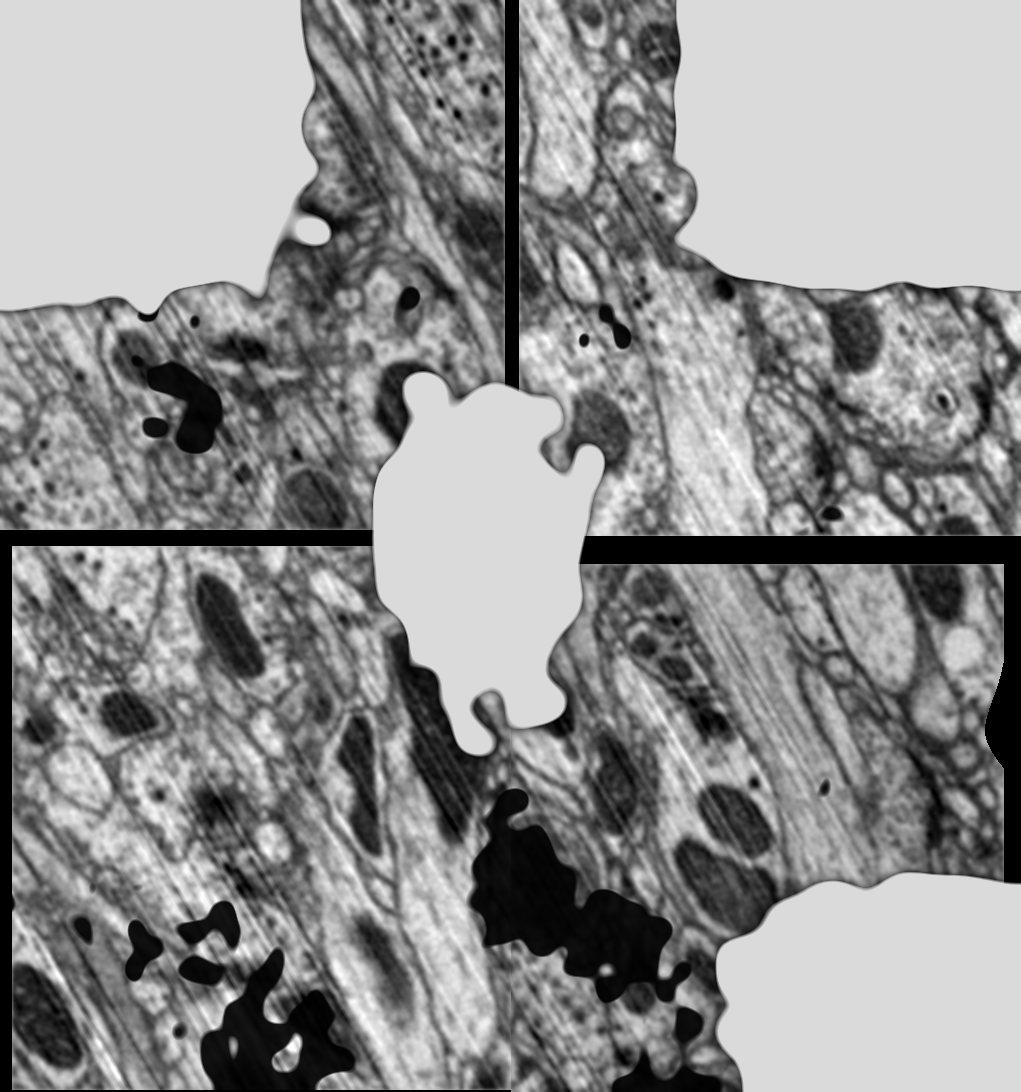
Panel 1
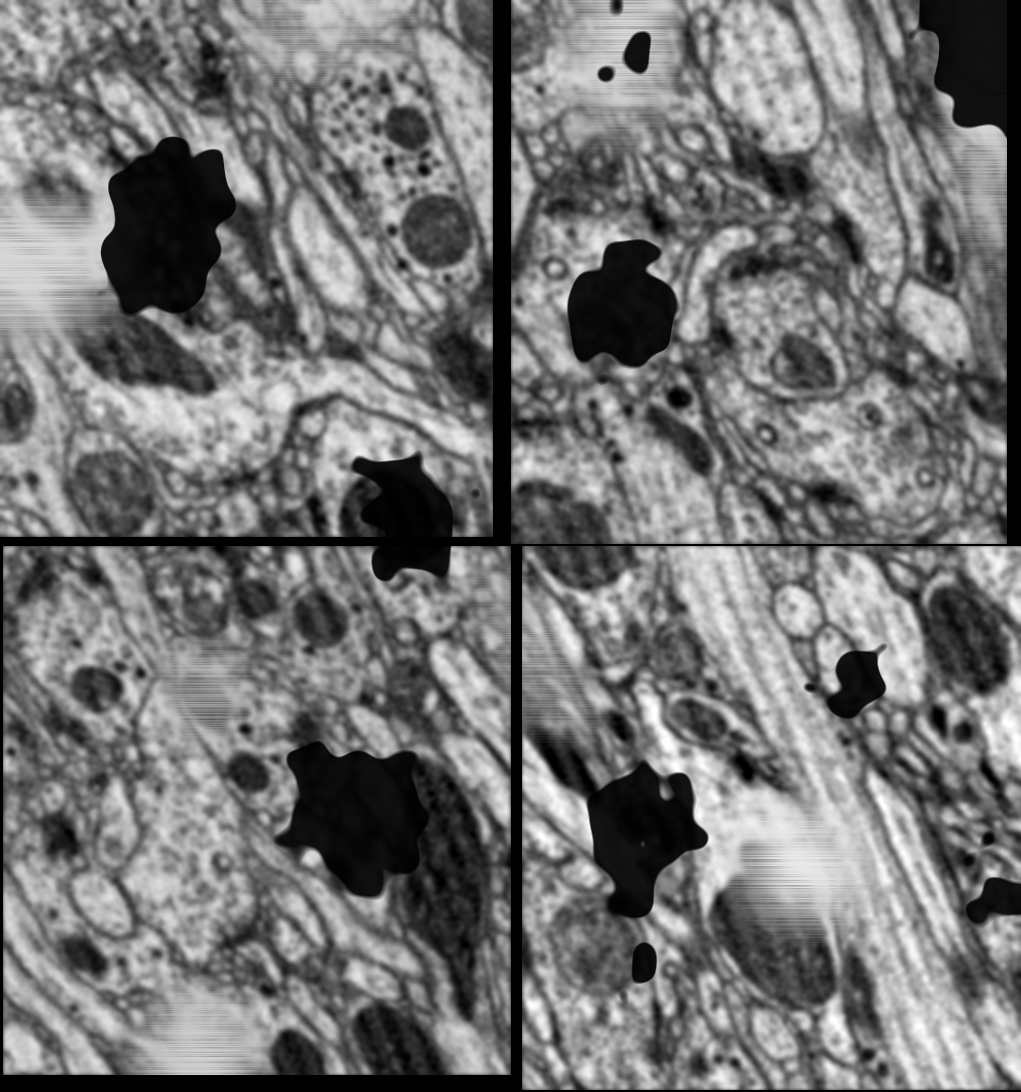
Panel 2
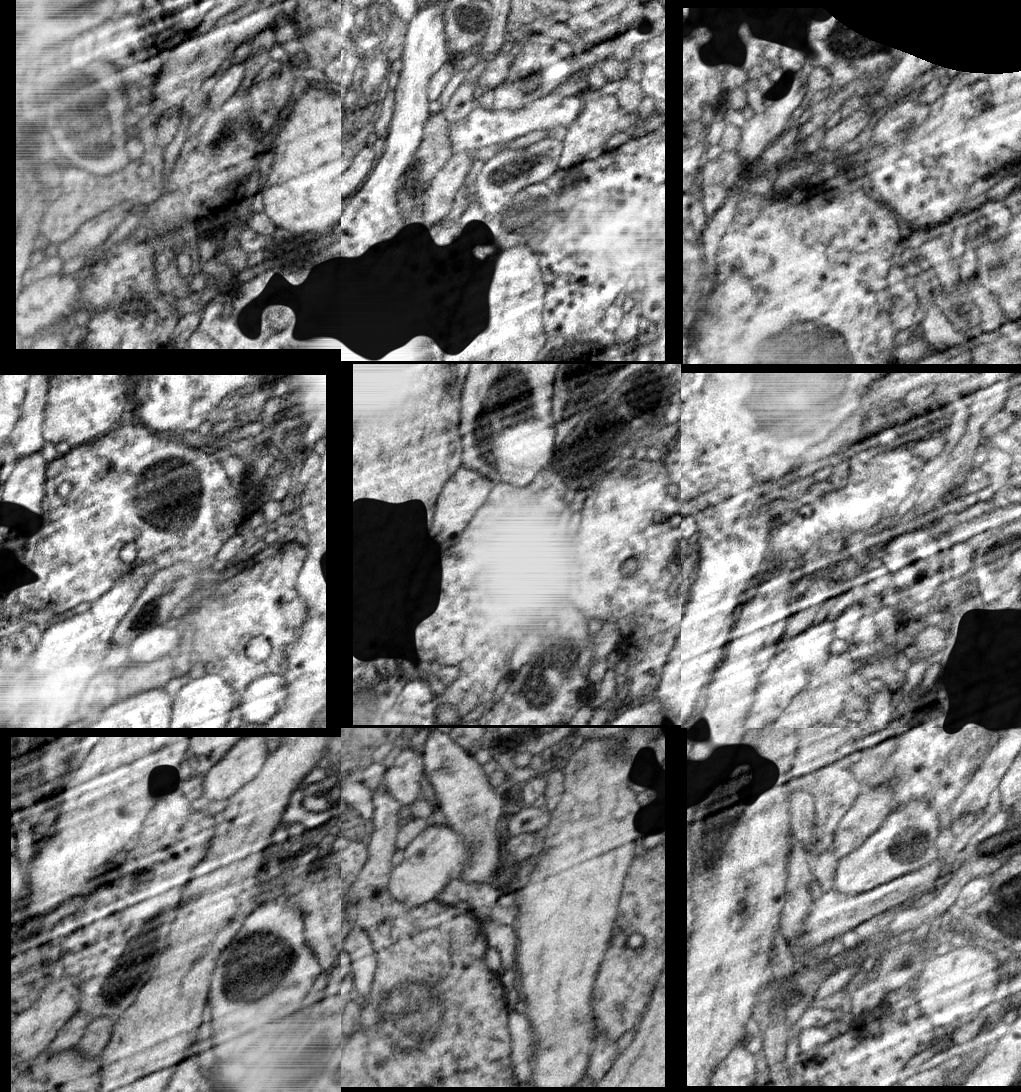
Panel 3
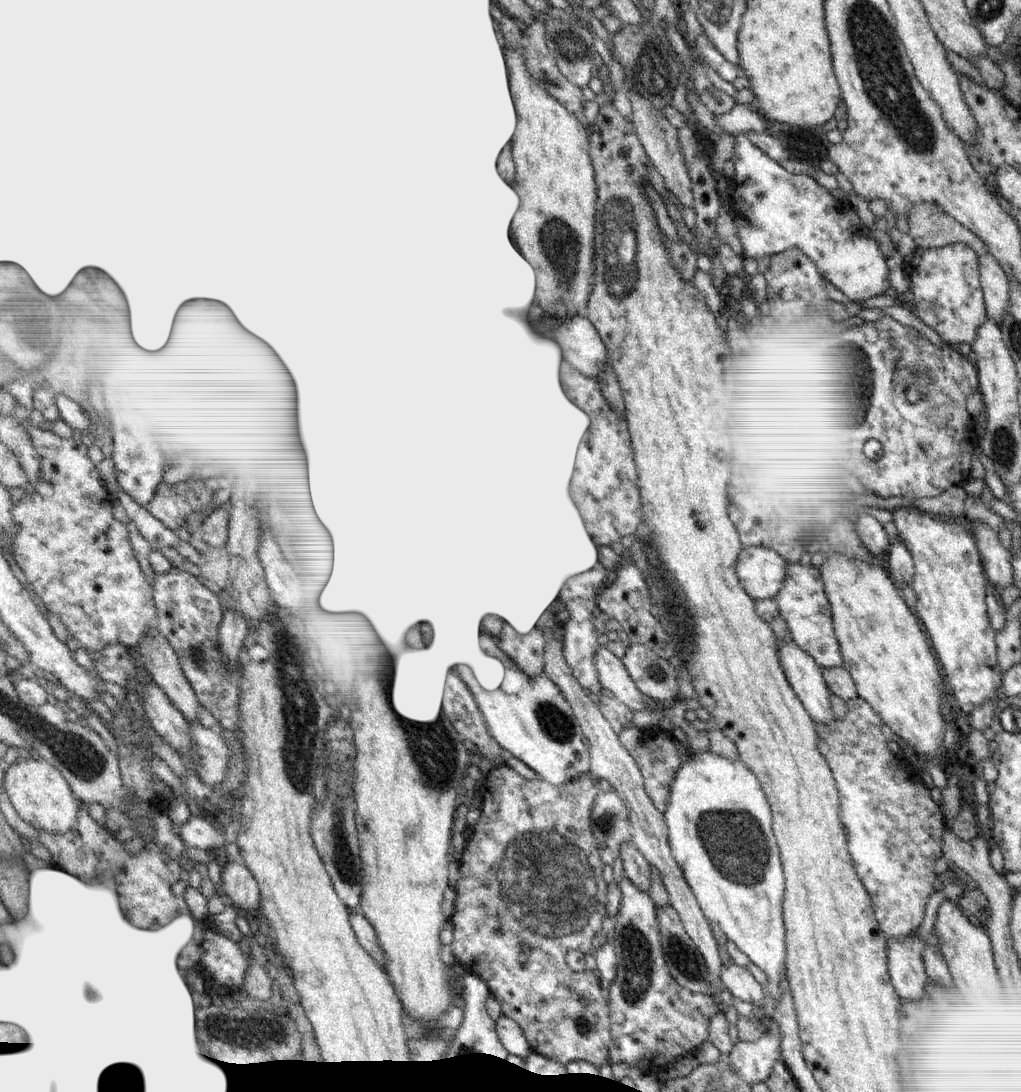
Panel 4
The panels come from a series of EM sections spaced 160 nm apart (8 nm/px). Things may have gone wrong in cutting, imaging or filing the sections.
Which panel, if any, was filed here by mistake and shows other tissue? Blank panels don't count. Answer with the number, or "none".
none

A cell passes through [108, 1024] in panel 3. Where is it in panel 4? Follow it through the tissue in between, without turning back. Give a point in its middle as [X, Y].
[906, 971]

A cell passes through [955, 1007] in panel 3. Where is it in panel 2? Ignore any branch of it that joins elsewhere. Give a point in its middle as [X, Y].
[97, 898]

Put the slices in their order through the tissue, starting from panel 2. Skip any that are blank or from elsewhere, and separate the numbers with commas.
2, 1, 4, 3

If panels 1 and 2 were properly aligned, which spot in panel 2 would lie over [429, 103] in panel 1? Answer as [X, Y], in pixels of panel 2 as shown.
[383, 218]

